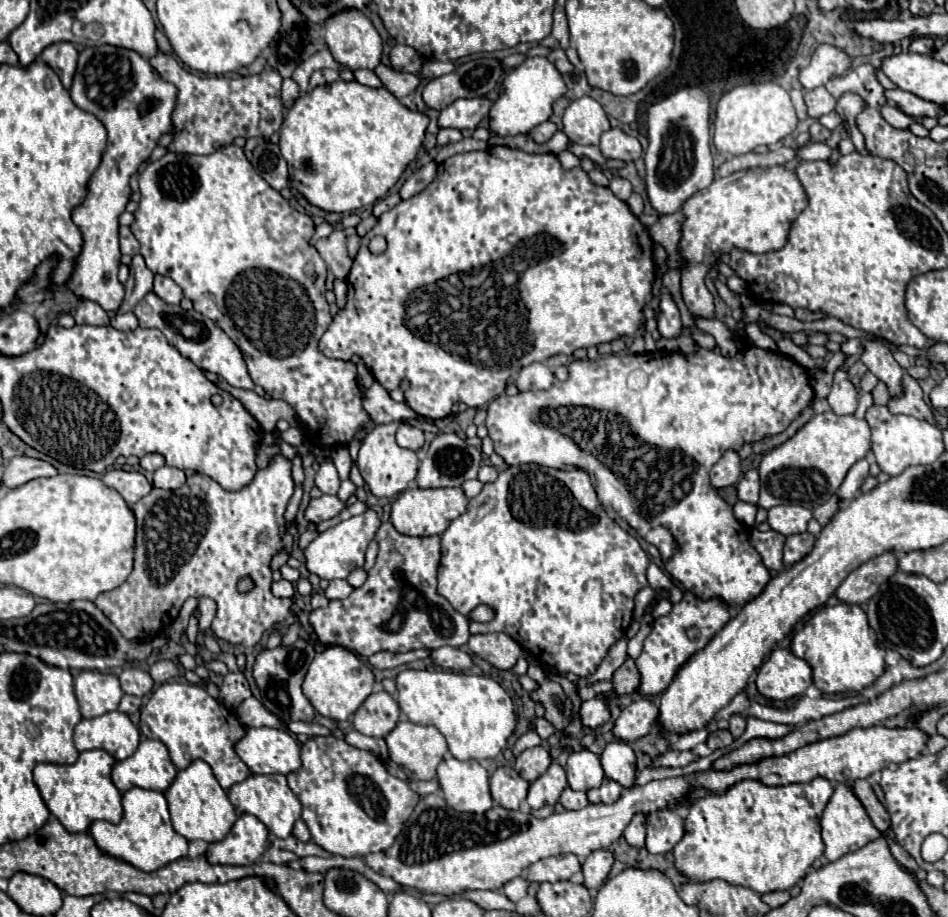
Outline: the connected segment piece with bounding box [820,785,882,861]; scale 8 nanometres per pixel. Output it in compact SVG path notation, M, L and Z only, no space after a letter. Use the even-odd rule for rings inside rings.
M838 785L832 799L828 801L824 813L822 813L822 819L820 819L820 825L822 825L822 839L824 839L824 857L828 861L836 861L840 859L842 855L850 853L850 851L856 851L856 849L862 849L868 841L880 837L882 833L872 825L868 813L864 813L864 807L860 805L860 801L856 799L856 795L852 793L850 787L846 785Z

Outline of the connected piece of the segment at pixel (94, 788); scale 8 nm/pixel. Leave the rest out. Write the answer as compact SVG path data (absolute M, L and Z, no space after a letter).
M82 751L74 765L52 765L52 763L38 763L34 769L34 783L40 789L40 795L54 817L70 831L82 833L88 831L96 819L120 823L122 819L122 793L112 783L112 767L116 759L102 751Z

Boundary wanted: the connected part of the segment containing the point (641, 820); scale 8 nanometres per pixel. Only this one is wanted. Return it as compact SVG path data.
M636 815L636 817L630 821L630 825L624 829L624 837L626 837L628 845L632 845L632 847L636 847L636 849L644 847L644 837L646 837L646 827L644 827L644 823L646 823L646 817L644 817L644 815Z

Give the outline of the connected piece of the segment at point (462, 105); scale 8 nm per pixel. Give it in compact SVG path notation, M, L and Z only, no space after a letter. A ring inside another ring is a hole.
M476 97L472 101L454 101L452 105L448 105L446 109L440 111L438 117L438 125L440 127L454 127L454 129L470 129L474 131L478 127L478 123L482 119L486 119L488 109L490 109L492 101L484 99L484 97Z

